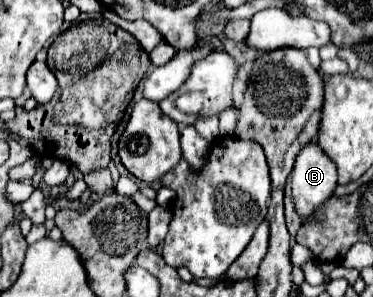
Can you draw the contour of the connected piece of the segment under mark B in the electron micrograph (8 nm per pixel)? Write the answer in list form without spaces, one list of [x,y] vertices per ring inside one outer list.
[[[310,142],[298,156],[292,170],[292,196],[302,220],[312,218],[316,206],[326,202],[336,188],[336,164],[324,150]]]

